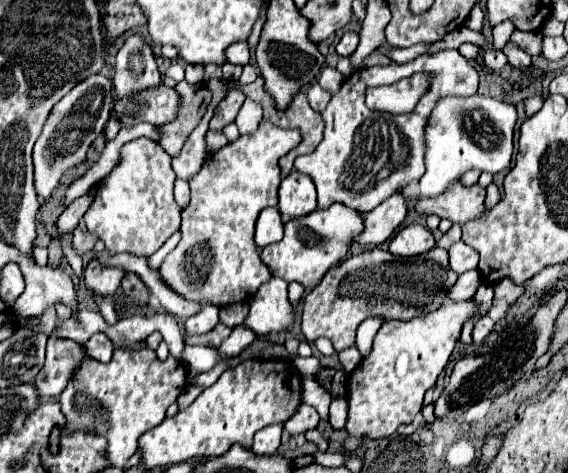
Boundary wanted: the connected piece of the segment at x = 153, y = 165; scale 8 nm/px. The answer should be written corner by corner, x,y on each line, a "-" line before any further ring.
132,140
122,146
120,160
110,174
90,188
94,190
94,200
84,214
84,222
90,232
106,242
112,254
132,252
136,256
152,256
180,228
180,208
172,196
176,174
170,160
168,152
154,140

